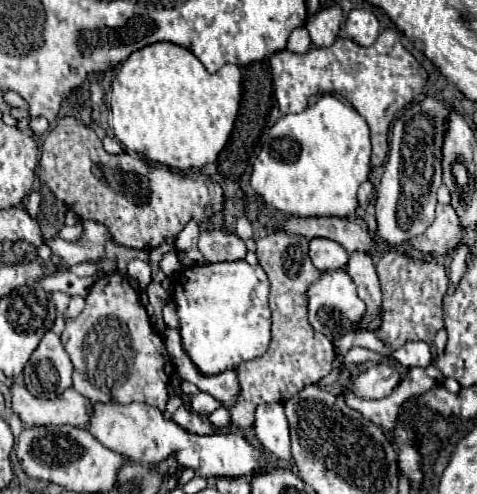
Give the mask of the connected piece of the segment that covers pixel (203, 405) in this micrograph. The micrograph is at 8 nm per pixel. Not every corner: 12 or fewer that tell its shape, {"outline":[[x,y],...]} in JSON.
{"outline":[[206,392],[188,396],[192,412],[200,416],[214,412],[218,400]]}

